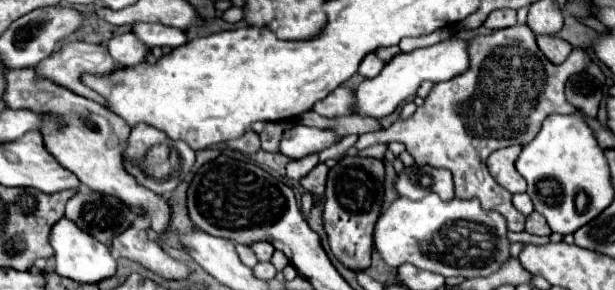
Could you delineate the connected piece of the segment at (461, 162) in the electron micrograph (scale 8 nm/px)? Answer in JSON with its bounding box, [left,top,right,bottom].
[354,24,590,232]

